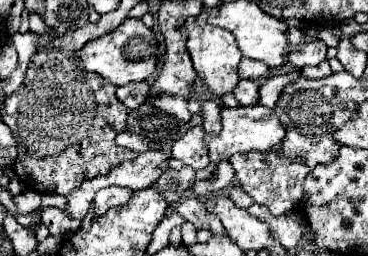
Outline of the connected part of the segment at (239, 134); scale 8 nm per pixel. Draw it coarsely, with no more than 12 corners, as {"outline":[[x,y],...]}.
{"outline":[[223,107],[219,135],[205,133],[213,165],[271,151],[285,137],[273,109]]}

